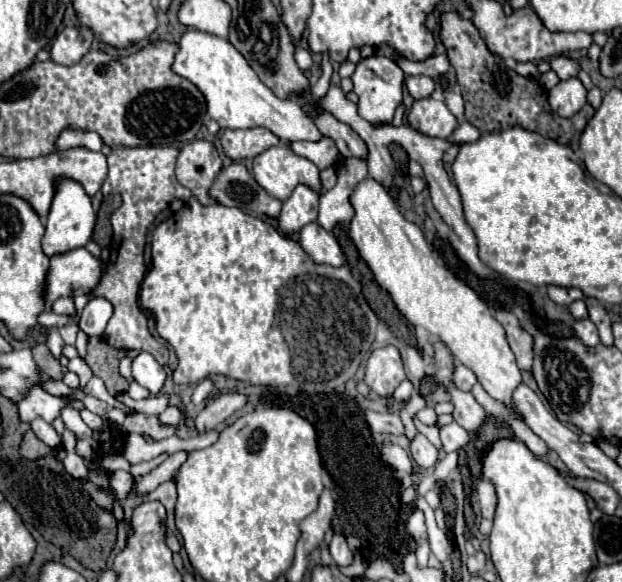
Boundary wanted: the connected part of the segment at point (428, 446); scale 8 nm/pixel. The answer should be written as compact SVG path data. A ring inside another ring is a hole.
M418 434L418 436L412 440L412 444L410 444L410 454L412 454L414 464L416 464L418 468L422 468L422 470L430 470L430 468L438 462L438 458L440 458L440 454L438 454L438 450L434 448L434 444L432 444L426 436L422 436L422 434Z

